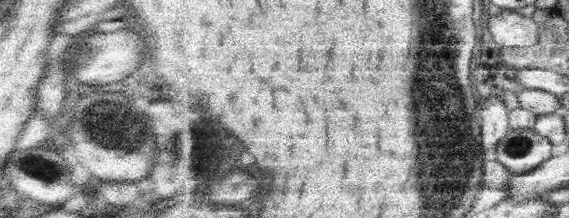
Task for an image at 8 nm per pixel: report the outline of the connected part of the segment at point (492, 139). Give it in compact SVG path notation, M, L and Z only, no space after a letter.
M501 96L491 97L481 109L482 134L485 137L485 149L495 149L512 130L510 112Z

